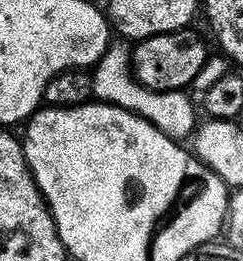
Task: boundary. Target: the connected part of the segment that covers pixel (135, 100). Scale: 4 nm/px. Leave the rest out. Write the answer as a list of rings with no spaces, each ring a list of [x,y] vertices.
[[[110,44],[102,57],[97,60],[96,65],[92,66],[93,97],[99,101],[105,101],[109,105],[121,105],[127,111],[137,113],[155,127],[159,127],[159,131],[163,131],[169,137],[174,139],[192,138],[199,124],[199,116],[197,117],[192,103],[189,102],[190,94],[180,89],[155,91],[139,84],[133,74],[130,46],[125,45]]]

